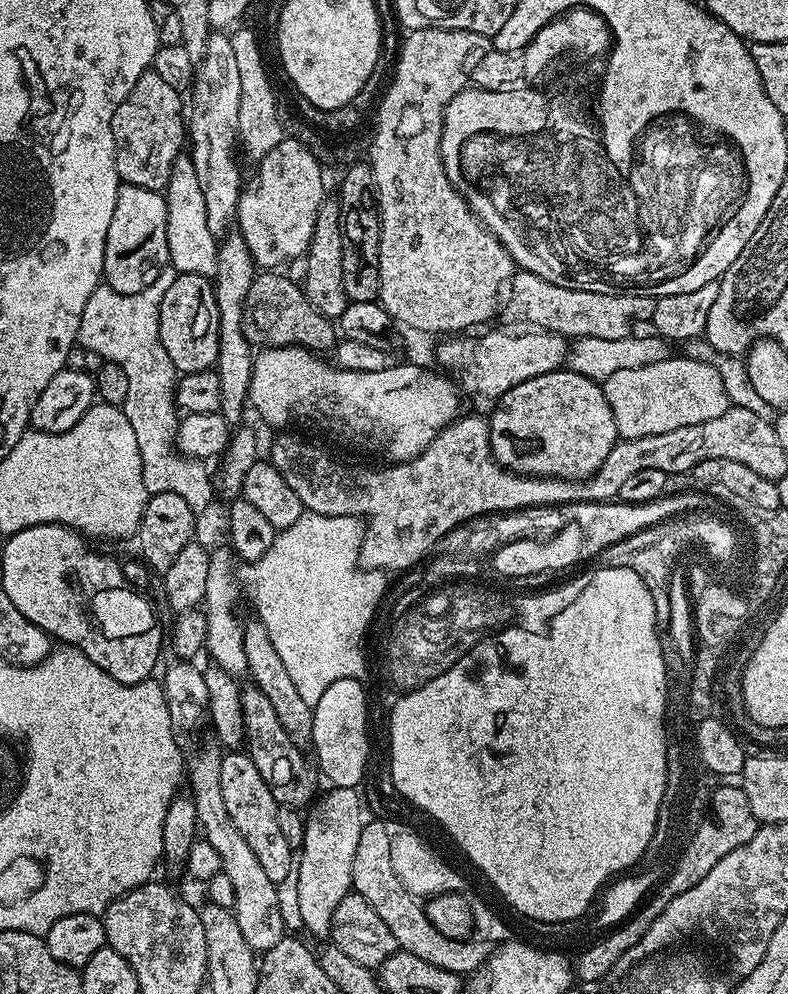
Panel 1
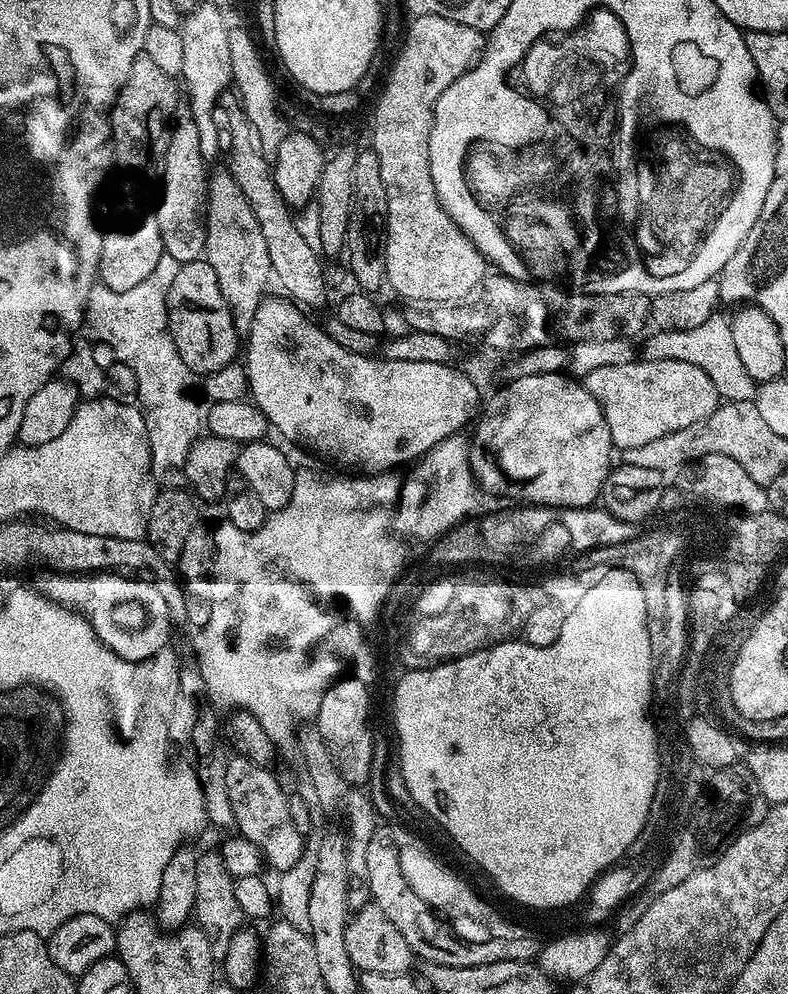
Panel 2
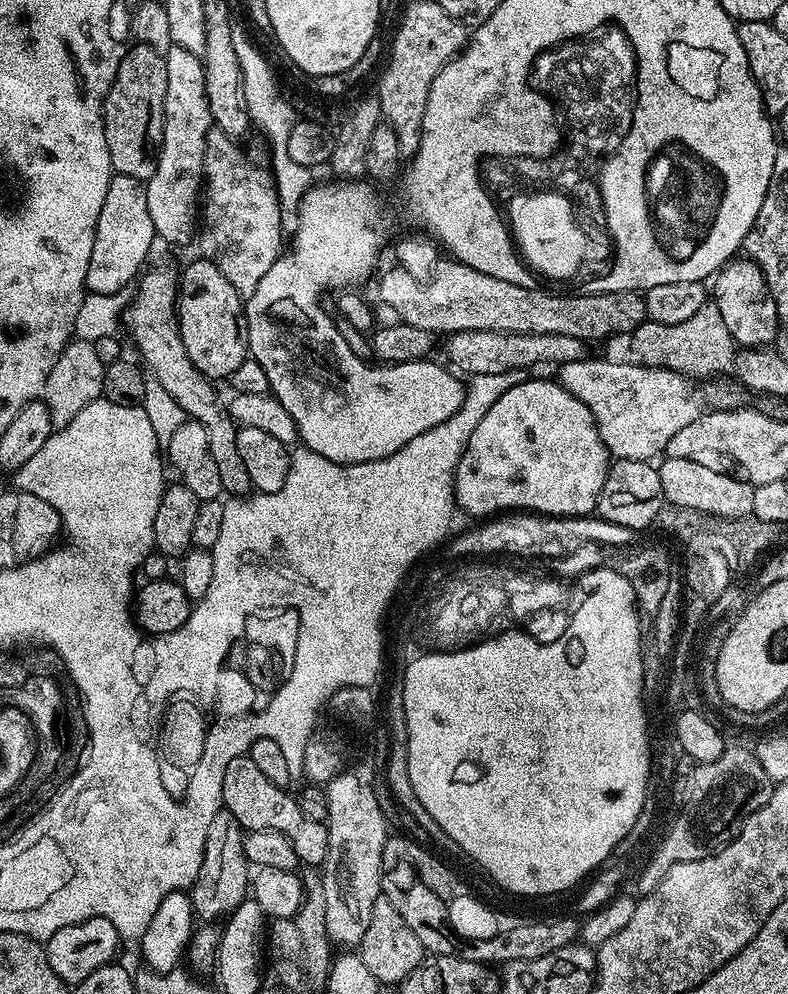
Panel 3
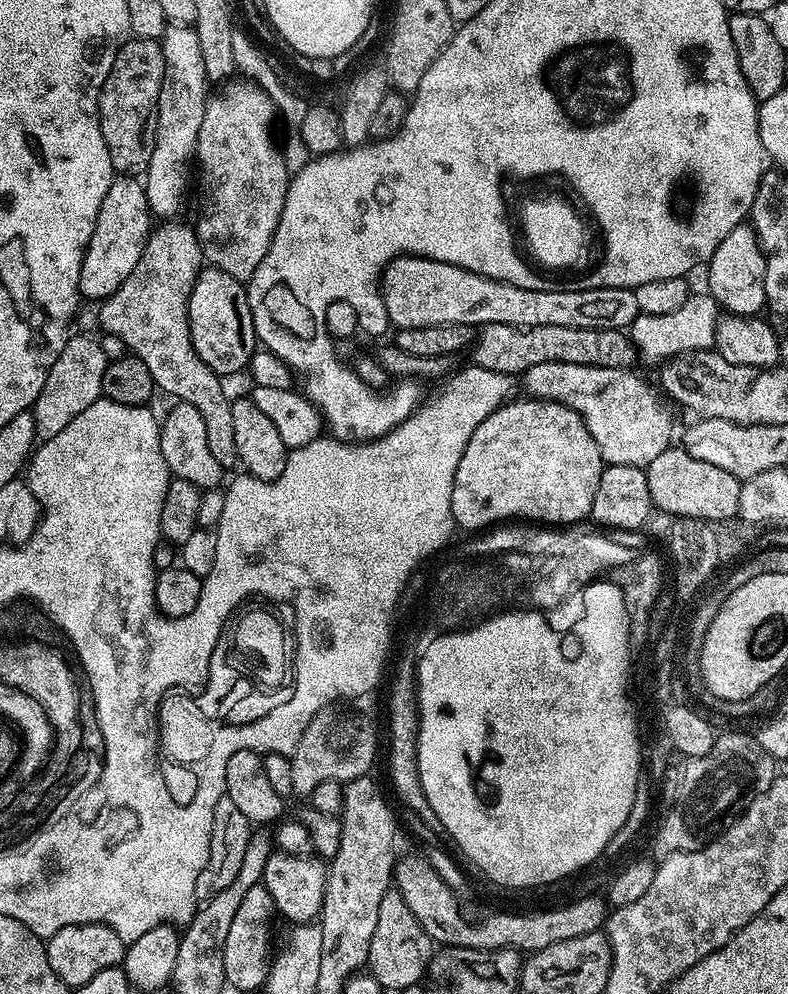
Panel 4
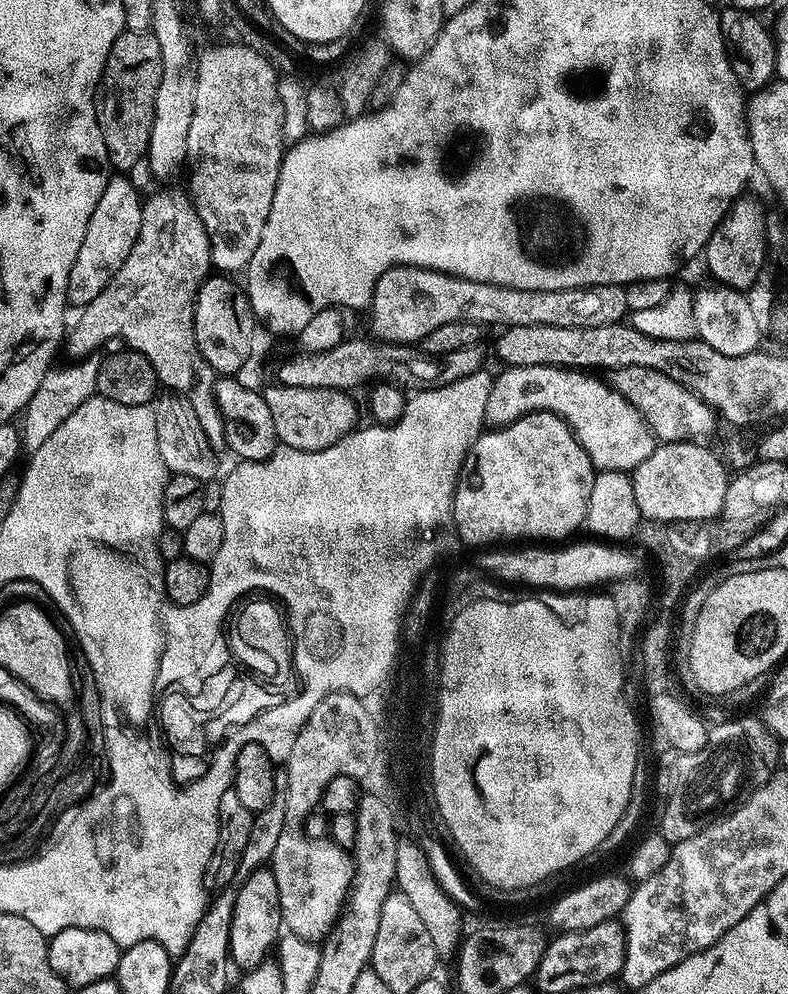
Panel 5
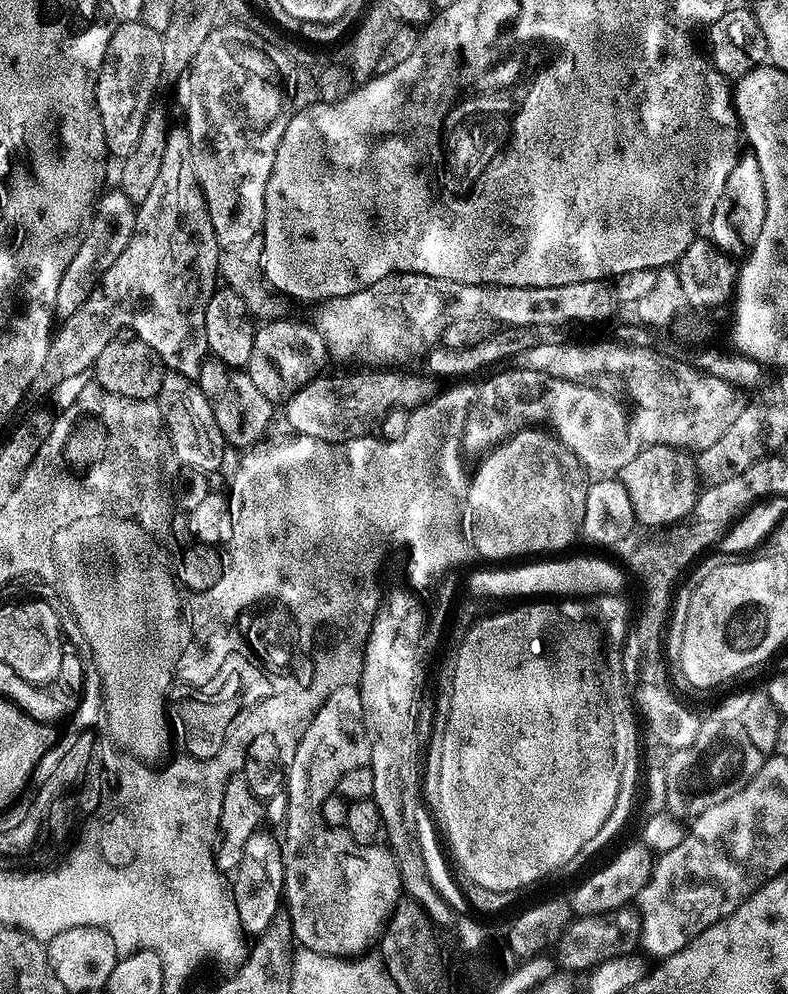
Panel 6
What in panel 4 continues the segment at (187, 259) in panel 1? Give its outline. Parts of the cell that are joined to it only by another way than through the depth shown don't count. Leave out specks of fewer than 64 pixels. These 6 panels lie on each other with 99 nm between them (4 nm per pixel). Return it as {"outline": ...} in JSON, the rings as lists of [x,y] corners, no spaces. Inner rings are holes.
{"outline":[[[169,23],[160,37],[160,49],[164,55],[164,85],[158,94],[158,134],[154,146],[154,158],[142,183],[146,189],[148,211],[153,217],[172,218],[184,204],[188,192],[188,175],[194,172],[198,130],[202,130],[202,114],[210,99],[210,81],[202,62],[202,46],[198,46],[195,27]]]}

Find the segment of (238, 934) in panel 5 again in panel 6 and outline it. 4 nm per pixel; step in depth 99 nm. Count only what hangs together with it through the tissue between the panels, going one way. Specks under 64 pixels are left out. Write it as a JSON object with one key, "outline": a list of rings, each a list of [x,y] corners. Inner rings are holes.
{"outline":[[[257,830],[246,838],[244,857],[234,873],[236,881],[230,884],[232,897],[238,910],[241,929],[245,933],[259,934],[270,926],[277,909],[282,906],[284,892],[284,863],[282,862],[281,841],[265,830]]]}

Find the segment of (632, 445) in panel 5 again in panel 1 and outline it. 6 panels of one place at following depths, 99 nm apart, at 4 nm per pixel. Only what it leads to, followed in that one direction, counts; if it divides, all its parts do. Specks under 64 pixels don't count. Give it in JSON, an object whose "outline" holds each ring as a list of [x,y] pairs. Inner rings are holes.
{"outline":[[[673,354],[667,360],[662,362],[654,362],[650,366],[638,366],[638,370],[618,370],[618,374],[612,374],[610,378],[606,378],[602,382],[604,393],[606,394],[606,402],[610,402],[610,410],[614,414],[614,422],[616,423],[616,435],[622,440],[633,440],[634,438],[650,438],[654,434],[666,434],[670,430],[678,430],[682,426],[694,426],[698,422],[710,422],[710,418],[718,418],[728,407],[728,391],[726,386],[722,386],[722,378],[718,374],[718,370],[713,364],[706,362],[698,362],[683,354]]]}

